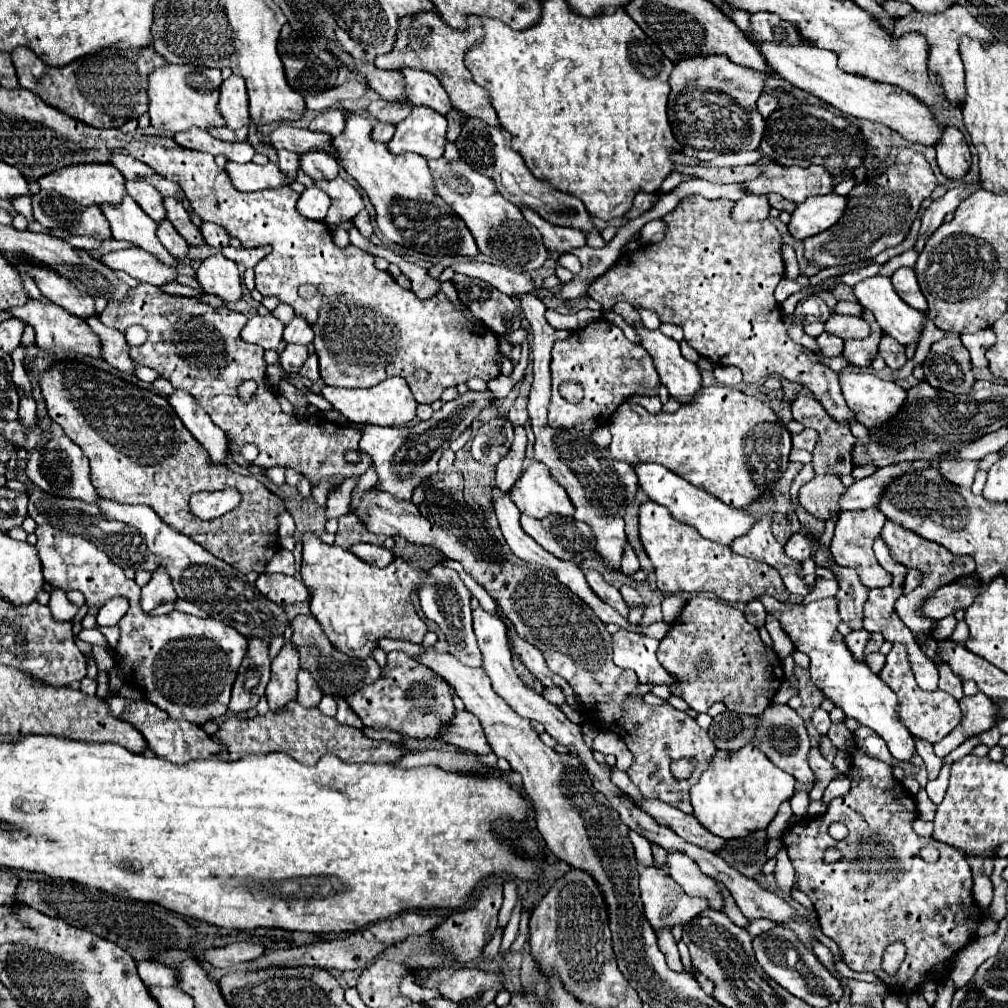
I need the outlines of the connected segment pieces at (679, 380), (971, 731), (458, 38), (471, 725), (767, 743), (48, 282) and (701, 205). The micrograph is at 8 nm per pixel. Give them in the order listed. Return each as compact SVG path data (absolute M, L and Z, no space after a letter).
M642 323L632 325L640 337L640 345L654 359L656 371L662 385L668 387L670 395L680 403L688 403L696 391L700 391L700 371L694 363L680 355L680 347L674 339L660 333L660 329L648 329Z
M978 691L976 695L964 695L960 699L962 709L962 721L956 729L952 729L942 741L934 743L934 753L938 757L948 755L952 749L956 749L962 741L966 741L972 735L978 735L982 731L988 731L1000 715L1000 707L994 699Z
M422 11L422 13L400 17L392 51L384 53L384 55L378 55L374 63L376 63L378 69L414 67L414 69L430 71L432 75L438 77L438 81L446 89L454 109L466 113L468 117L480 117L488 125L498 125L500 121L498 121L498 115L496 115L496 111L494 111L494 107L488 99L486 89L472 81L472 75L468 73L468 69L464 65L466 49L476 45L476 41L480 41L480 37L482 37L480 17L468 15L466 23L468 23L466 29L452 29L438 17L438 13L432 13L432 11Z
M458 711L440 739L446 743L452 743L464 751L472 751L472 753L480 753L480 755L492 753L480 721L468 711Z
M772 703L768 705L768 709L762 715L762 727L758 725L756 735L752 739L764 753L766 757L780 769L784 769L786 773L790 773L796 781L800 783L808 783L814 781L814 773L808 765L808 751L810 751L810 739L804 727L804 721L796 715L796 711L788 705L778 705Z
M18 265L18 267L34 277L38 289L46 299L60 305L68 313L80 319L88 319L96 315L94 297L78 291L70 281L64 281L64 277L56 277L56 273L32 273L32 269L24 269L24 265Z
M684 199L672 213L668 213L662 219L668 225L664 241L654 245L642 245L632 253L622 253L618 263L590 285L588 295L602 305L602 313L610 311L616 301L626 301L630 305L652 309L658 313L662 323L680 325L684 329L684 339L700 355L710 357L716 365L736 365L744 375L744 383L760 383L764 377L772 373L784 375L786 379L808 387L836 421L854 421L854 413L848 409L848 405L844 405L836 373L822 365L810 349L794 343L784 329L782 311L778 301L774 299L774 289L778 281L784 277L780 233L768 219L746 223L732 221L730 207L732 201L728 199Z

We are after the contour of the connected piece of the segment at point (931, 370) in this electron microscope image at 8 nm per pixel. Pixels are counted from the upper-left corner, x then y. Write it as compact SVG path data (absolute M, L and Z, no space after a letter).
M946 335L936 341L922 363L926 381L950 393L968 393L974 383L970 355L958 335Z

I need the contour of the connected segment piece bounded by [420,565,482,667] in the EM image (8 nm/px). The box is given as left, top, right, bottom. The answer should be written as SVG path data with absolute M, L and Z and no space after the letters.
M436 565L430 569L430 577L424 583L424 587L420 589L420 603L422 603L422 611L424 615L438 623L440 629L446 633L446 641L448 641L448 651L456 653L456 657L460 657L460 661L464 661L464 665L472 665L472 667L480 667L480 649L476 645L476 637L472 631L472 608L470 603L470 591L464 587L464 583L458 579L458 573L444 567L444 565Z

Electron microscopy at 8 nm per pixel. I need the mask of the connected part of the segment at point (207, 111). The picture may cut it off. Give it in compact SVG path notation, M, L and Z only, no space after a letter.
M166 63L160 69L154 69L154 73L150 73L148 77L148 99L150 99L148 113L152 119L152 127L164 133L178 133L192 125L200 129L224 125L224 119L216 111L220 83L222 83L220 69L172 65L172 63Z

